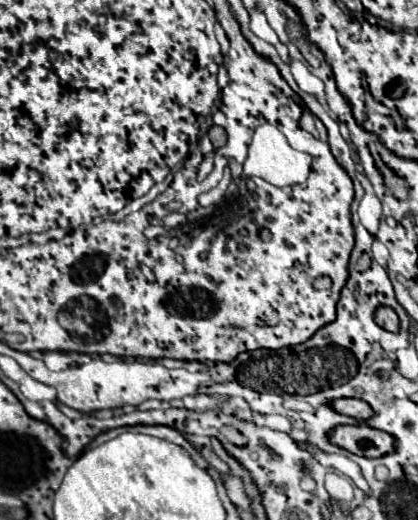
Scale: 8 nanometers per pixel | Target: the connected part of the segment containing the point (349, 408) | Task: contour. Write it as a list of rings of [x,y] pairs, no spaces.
[[[339,399],[339,401],[333,401],[333,409],[343,413],[343,415],[349,415],[349,417],[355,417],[357,421],[367,421],[375,415],[373,407],[365,401],[359,401],[359,399]]]

